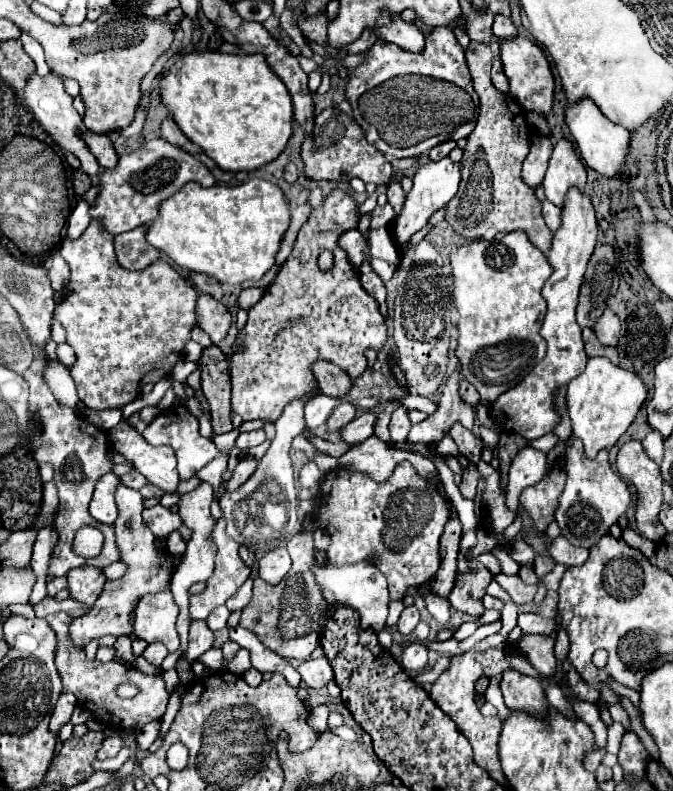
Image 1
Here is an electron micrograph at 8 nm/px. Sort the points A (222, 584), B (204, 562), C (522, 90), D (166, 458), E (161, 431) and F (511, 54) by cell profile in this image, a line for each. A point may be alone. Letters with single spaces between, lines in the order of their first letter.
A
B
C F
D
E

